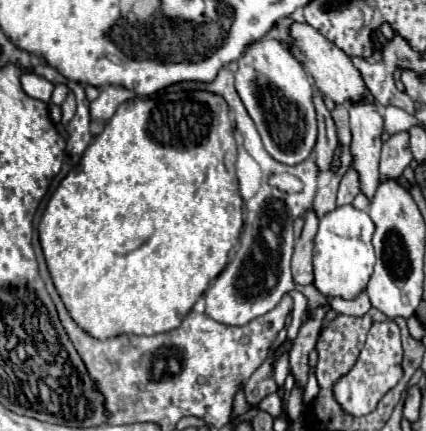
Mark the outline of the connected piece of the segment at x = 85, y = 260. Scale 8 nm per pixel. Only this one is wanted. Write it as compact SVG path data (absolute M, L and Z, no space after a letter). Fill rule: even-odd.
M180 91L180 93L158 93L154 97L136 97L126 103L122 103L114 117L104 125L104 131L94 137L92 145L84 151L78 167L70 171L58 189L52 193L46 211L38 225L38 237L44 251L48 273L54 281L54 287L82 331L94 339L110 339L118 335L158 335L164 331L176 329L182 319L188 315L196 299L206 291L212 279L218 277L218 273L228 263L230 249L238 243L240 231L242 231L242 207L244 201L238 191L238 179L234 171L236 163L236 141L234 141L234 127L230 121L228 105L222 97L208 93L208 91Z

